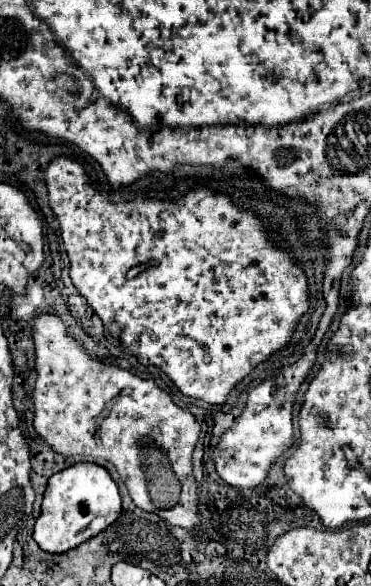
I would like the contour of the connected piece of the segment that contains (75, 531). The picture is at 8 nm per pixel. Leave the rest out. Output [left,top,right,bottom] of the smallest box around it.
[33,463,121,553]

